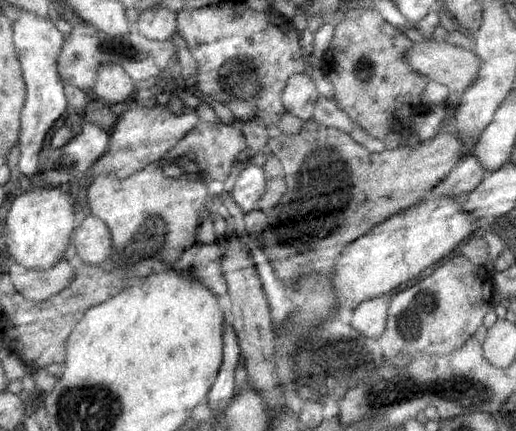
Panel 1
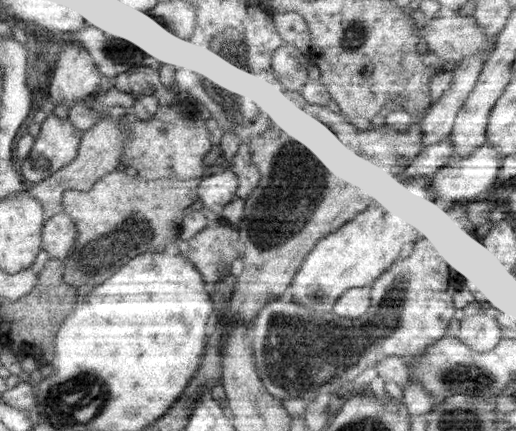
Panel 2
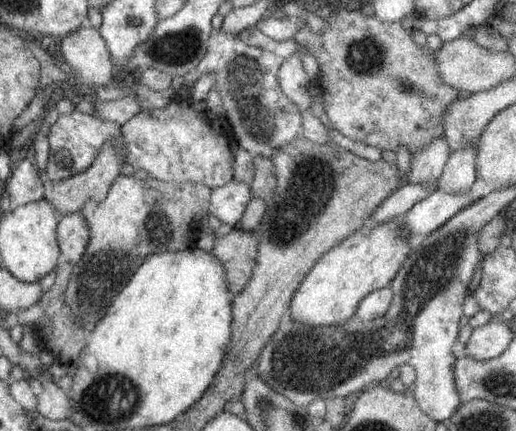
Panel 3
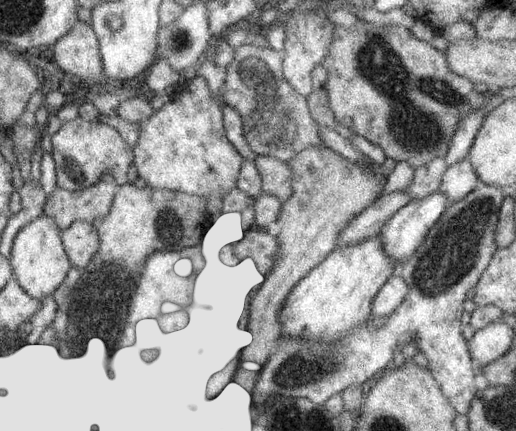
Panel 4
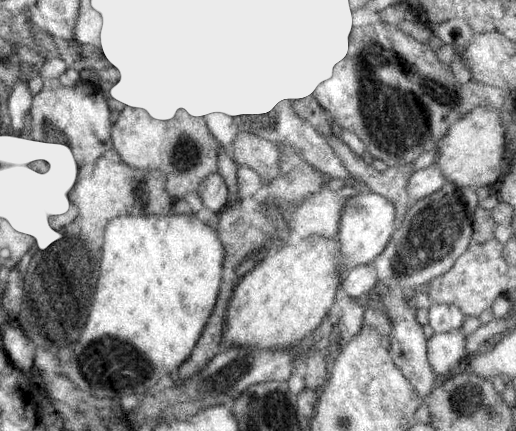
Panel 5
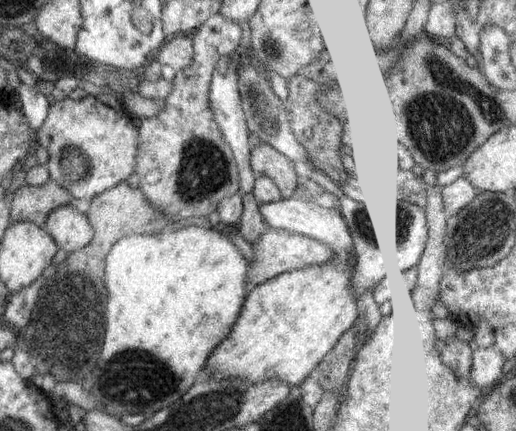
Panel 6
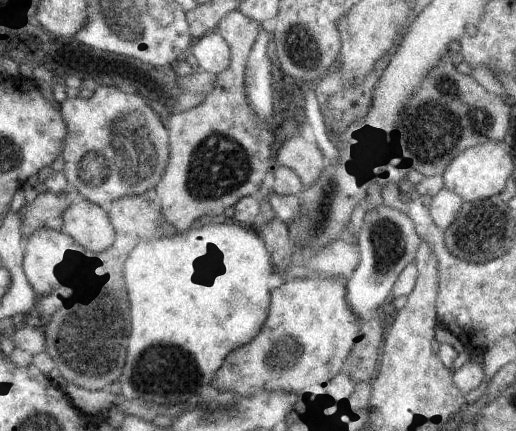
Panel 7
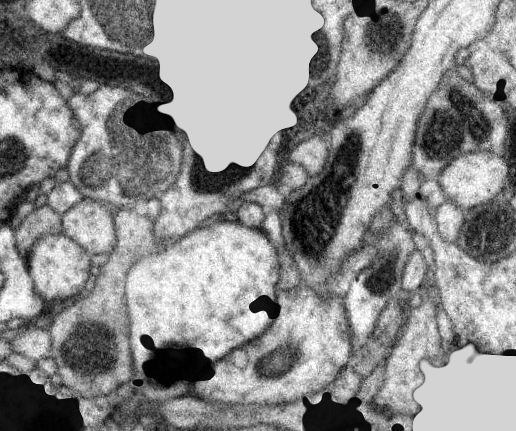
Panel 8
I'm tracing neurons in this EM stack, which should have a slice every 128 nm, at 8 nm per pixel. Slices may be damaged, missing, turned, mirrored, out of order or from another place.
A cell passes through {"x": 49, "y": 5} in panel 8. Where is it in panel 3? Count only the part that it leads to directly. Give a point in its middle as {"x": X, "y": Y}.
{"x": 92, "y": 65}

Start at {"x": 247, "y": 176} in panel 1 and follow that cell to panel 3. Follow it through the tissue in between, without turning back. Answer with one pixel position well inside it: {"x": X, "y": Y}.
{"x": 228, "y": 203}

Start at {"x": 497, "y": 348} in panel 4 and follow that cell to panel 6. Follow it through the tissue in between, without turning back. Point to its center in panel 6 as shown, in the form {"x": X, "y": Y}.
{"x": 488, "y": 362}

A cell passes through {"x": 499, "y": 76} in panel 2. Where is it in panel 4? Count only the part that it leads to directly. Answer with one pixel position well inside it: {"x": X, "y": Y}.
{"x": 459, "y": 181}

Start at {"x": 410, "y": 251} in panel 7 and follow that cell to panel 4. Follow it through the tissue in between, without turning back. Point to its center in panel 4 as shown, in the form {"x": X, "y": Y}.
{"x": 403, "y": 234}

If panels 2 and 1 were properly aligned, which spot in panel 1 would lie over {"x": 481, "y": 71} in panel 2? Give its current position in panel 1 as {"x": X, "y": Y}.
{"x": 497, "y": 105}

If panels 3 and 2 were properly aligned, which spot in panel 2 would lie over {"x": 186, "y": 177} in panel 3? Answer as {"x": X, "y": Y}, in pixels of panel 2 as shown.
{"x": 174, "y": 175}

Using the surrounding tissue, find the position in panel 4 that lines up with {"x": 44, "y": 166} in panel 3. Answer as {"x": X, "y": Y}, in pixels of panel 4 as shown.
{"x": 45, "y": 174}

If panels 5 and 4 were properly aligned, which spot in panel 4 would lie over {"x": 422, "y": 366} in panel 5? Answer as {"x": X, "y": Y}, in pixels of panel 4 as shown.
{"x": 466, "y": 375}

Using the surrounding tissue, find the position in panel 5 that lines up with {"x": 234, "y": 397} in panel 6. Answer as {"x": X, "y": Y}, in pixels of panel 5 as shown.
{"x": 225, "y": 382}

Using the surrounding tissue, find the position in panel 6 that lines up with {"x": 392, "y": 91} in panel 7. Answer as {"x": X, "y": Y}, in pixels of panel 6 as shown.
{"x": 408, "y": 88}

